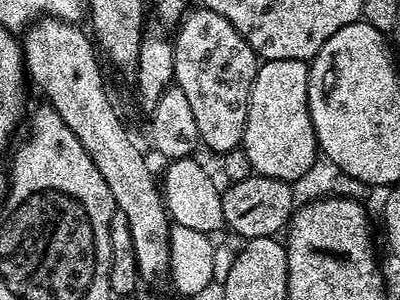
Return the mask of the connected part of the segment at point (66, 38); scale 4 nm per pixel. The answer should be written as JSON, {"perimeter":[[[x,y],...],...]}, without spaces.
{"perimeter":[[[48,16],[29,23],[23,34],[25,68],[31,82],[33,78],[34,84],[45,93],[44,101],[59,112],[59,116],[63,116],[63,124],[75,132],[79,144],[83,144],[83,152],[91,156],[95,168],[99,168],[103,180],[107,180],[115,209],[127,216],[139,276],[142,283],[148,284],[156,278],[164,279],[169,273],[171,219],[162,198],[158,175],[153,175],[144,152],[133,143],[124,120],[117,115],[109,99],[109,90],[101,75],[103,62],[98,47],[81,28],[62,18]]]}

